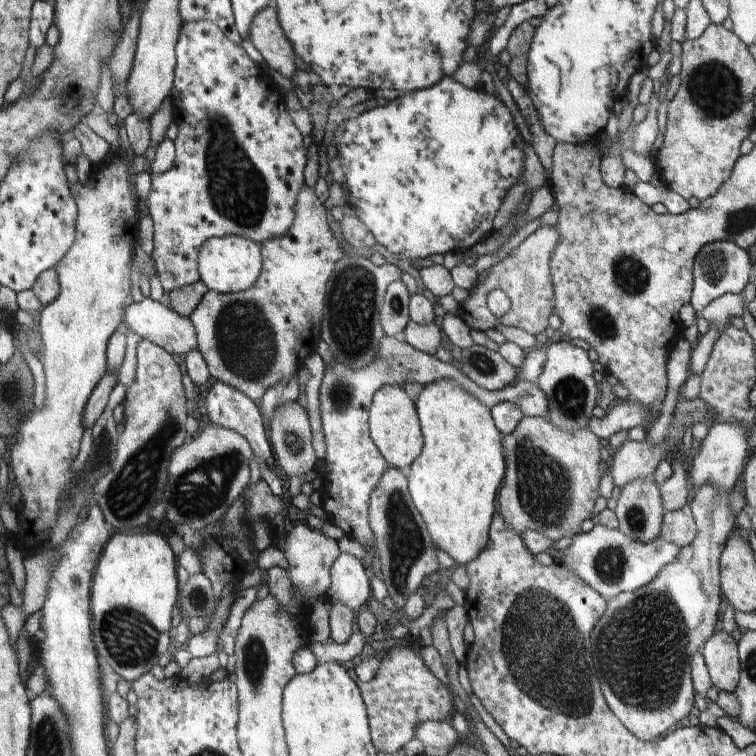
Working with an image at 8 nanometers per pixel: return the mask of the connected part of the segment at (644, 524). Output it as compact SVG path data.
M653 476L634 479L621 489L622 494L618 498L618 506L614 510L619 521L618 529L629 538L642 543L656 539L661 534L663 515L666 511L661 500L661 488L658 487Z

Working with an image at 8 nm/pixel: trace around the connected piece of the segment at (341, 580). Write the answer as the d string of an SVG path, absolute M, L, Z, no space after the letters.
M341 553L331 569L331 588L326 595L330 602L340 602L352 611L368 603L373 591L365 569L358 558Z

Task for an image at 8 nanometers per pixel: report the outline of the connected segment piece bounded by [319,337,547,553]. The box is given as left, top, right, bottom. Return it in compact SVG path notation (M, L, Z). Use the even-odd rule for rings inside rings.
M385 337L379 345L374 361L371 361L365 368L351 370L342 364L339 364L335 358L331 365L325 364L325 376L320 388L320 415L323 425L322 431L325 437L326 463L329 473L320 475L323 483L321 492L324 494L324 510L330 514L330 521L340 527L344 533L357 541L364 548L372 552L374 541L373 533L369 526L369 503L370 496L374 488L383 478L388 464L376 449L369 432L369 411L373 402L373 397L380 387L385 385L402 386L405 382L417 382L418 384L428 385L440 380L448 380L460 386L465 392L468 392L480 405L486 409L492 409L496 404L508 402L516 406L525 416L544 418L547 416L547 401L544 394L536 383L530 383L524 380L517 380L514 384L506 386L498 391L488 391L477 386L470 378L467 378L458 368L441 362L435 356L429 356L424 352L415 350L406 342L399 342L395 337Z

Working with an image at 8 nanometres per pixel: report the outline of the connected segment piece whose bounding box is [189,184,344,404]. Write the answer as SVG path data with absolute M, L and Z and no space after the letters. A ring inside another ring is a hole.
M304 184L296 198L295 218L290 229L286 234L266 240L259 245L262 271L254 286L248 291L236 293L218 293L209 290L189 317L195 329L197 350L202 354L209 374L217 381L246 394L246 397L256 404L276 384L290 381L298 373L305 359L314 352L308 339L302 336L302 325L309 322L311 327L316 328L318 333L316 336L320 340L326 284L336 262L344 256L344 252L329 230L327 218L327 210L317 198L314 188Z

